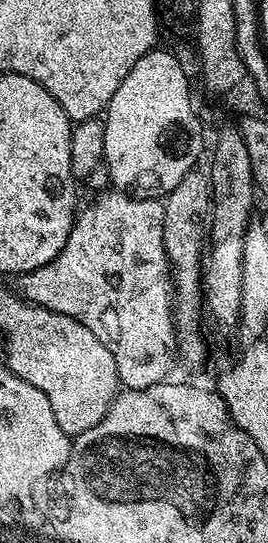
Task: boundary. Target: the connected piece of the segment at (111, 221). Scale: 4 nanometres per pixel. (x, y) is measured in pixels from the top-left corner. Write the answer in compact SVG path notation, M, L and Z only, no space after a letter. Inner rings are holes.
M110 188L107 194L100 195L83 214L81 211L77 215L72 232L60 253L48 264L21 275L17 279L18 286L16 285L16 290L26 301L33 302L36 306L48 308L52 312L60 312L64 316L72 316L72 320L84 324L84 328L88 328L88 332L92 332L92 336L96 336L96 340L100 340L100 344L104 344L104 348L108 348L108 352L112 352L112 360L116 360L116 372L118 373L119 383L127 390L143 390L144 388L152 388L152 384L160 384L171 377L170 369L174 366L174 354L176 358L174 288L172 285L170 261L164 248L164 232L160 221L159 203L157 201L155 203L149 202L151 199L146 196L138 196L140 198L133 202L129 196L129 193L123 192L118 188Z

